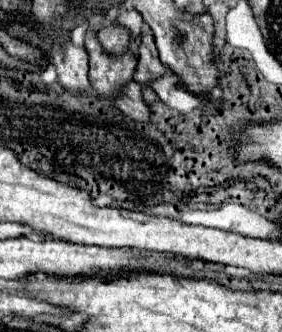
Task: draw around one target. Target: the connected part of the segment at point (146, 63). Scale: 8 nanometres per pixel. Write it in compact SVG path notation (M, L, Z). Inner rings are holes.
M143 30L139 34L139 64L137 64L137 70L133 74L135 82L151 84L153 80L165 76L167 72L169 72L169 68L159 60L155 40L153 40L153 32Z

